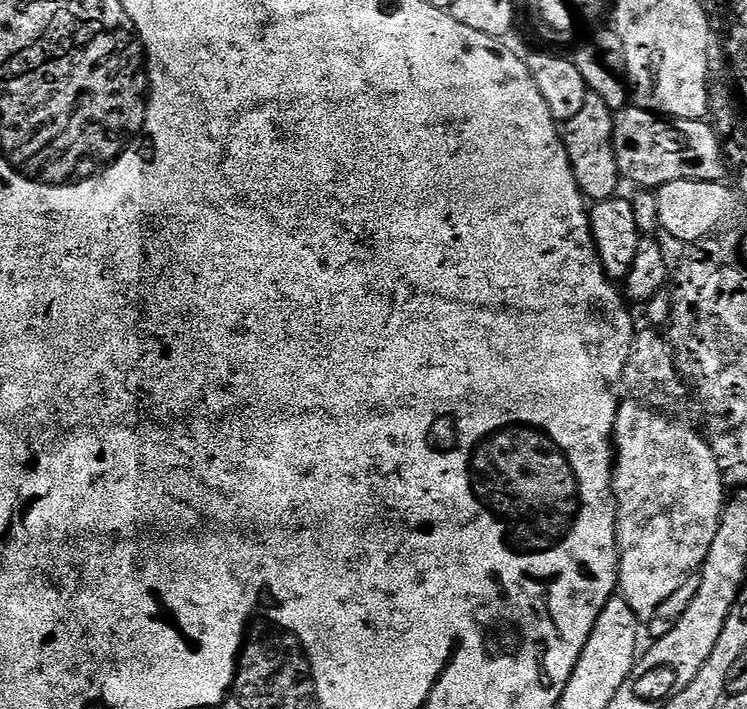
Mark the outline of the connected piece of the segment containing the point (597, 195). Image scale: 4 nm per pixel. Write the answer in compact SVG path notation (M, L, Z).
M589 92L582 110L574 114L574 118L563 121L562 135L566 154L570 158L570 166L574 170L574 178L578 182L581 194L589 201L611 200L622 183L618 170L616 155L614 154L614 109L606 106L598 94Z

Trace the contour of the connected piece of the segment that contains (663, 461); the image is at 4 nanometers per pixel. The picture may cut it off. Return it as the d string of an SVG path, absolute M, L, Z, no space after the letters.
M644 326L644 329L637 331L632 338L632 349L630 358L626 362L626 370L622 381L622 395L618 400L616 409L616 431L614 433L614 471L612 473L612 499L616 502L616 549L620 551L620 578L618 581L619 595L634 610L637 621L647 622L654 618L654 610L682 586L684 579L690 575L699 573L703 569L706 558L710 554L710 546L714 542L714 534L718 534L720 516L724 513L726 495L724 496L725 473L721 471L709 441L698 429L692 425L692 416L688 413L688 392L685 381L677 372L676 362L673 353L668 353L668 344L659 336L661 334L655 327Z

